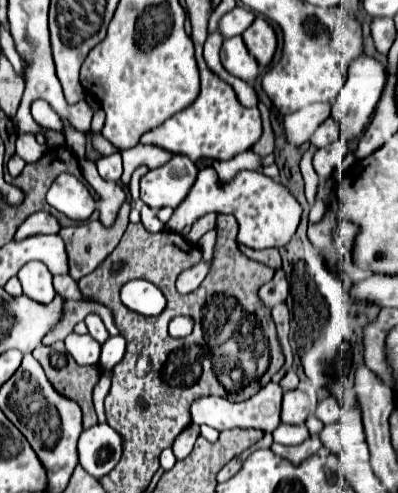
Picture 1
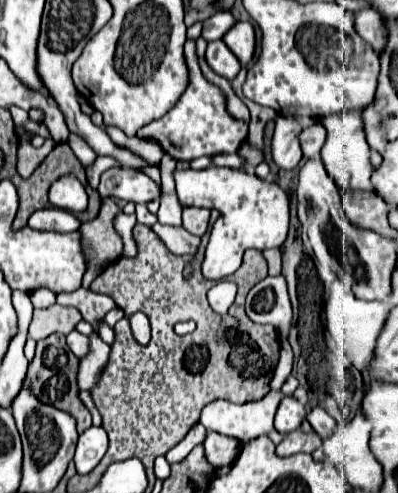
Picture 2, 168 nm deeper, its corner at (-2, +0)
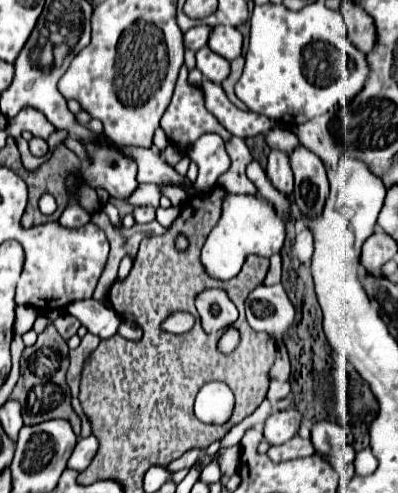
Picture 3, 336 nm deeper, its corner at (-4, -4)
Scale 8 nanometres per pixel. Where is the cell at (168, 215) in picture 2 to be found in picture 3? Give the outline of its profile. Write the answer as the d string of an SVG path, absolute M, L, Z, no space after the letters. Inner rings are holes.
M158 207L156 209L156 221L160 223L160 225L164 225L166 229L174 223L174 219L180 215L180 208L178 207L170 207L170 208L162 208Z

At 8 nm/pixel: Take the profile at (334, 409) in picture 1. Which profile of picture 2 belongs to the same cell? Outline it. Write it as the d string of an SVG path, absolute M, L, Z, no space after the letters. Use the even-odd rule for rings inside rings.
M316 407L316 409L310 413L310 425L312 425L312 429L314 429L322 439L326 439L326 437L334 431L334 427L336 427L338 423L336 423L336 419L334 419L330 413L326 413L324 409Z

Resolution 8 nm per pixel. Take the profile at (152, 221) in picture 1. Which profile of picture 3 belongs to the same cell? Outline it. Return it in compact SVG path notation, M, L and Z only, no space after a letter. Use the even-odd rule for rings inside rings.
M136 207L134 219L136 219L136 223L152 223L156 219L156 213L152 207Z

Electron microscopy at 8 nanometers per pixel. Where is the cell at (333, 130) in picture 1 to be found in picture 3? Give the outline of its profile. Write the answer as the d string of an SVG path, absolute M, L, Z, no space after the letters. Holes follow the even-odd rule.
M278 127L266 133L266 143L268 143L272 149L280 149L280 151L286 151L286 153L294 151L296 147L300 147L298 137L296 137L292 131L288 131L288 129L278 129Z

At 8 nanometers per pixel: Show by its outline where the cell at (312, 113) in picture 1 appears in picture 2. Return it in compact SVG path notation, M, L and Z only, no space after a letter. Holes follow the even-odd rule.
M278 117L276 119L276 131L272 137L272 159L280 169L290 171L300 163L302 151L300 151L300 143L296 135L312 123L316 123L316 119L308 119L308 117Z

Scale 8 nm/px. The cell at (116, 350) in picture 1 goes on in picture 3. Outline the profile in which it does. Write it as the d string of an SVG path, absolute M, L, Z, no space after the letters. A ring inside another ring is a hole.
M96 299L74 301L66 307L66 311L74 315L90 333L98 335L100 339L112 337L118 331L118 325L122 323L122 317L118 317L112 309L104 307Z

